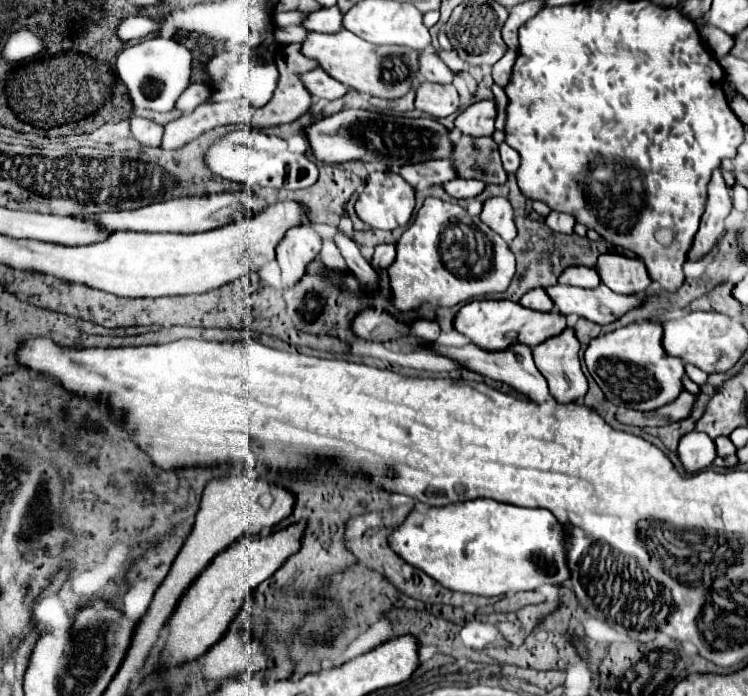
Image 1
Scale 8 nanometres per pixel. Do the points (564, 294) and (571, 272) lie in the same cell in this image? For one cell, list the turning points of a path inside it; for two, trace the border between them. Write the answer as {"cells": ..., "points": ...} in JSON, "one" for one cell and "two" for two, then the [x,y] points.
{"cells":"two","points":[[559,284],[581,287],[584,289],[595,289],[596,287],[598,287],[598,285],[601,284]]}

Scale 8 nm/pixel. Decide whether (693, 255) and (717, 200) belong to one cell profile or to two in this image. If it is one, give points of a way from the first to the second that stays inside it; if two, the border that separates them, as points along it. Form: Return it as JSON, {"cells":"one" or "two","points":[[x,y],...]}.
{"cells":"one","points":[[703,249]]}

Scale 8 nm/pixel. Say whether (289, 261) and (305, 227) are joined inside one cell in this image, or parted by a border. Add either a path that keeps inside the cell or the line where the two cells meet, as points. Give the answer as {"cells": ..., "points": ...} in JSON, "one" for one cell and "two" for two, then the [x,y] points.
{"cells":"one","points":[[300,245]]}

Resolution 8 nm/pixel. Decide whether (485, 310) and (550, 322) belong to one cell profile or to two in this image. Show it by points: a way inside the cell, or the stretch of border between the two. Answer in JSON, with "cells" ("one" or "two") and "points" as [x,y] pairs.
{"cells":"one","points":[[507,310]]}

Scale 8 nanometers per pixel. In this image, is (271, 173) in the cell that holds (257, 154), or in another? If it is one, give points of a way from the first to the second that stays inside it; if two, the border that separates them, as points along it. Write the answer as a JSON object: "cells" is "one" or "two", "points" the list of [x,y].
{"cells":"one","points":[[266,163]]}

